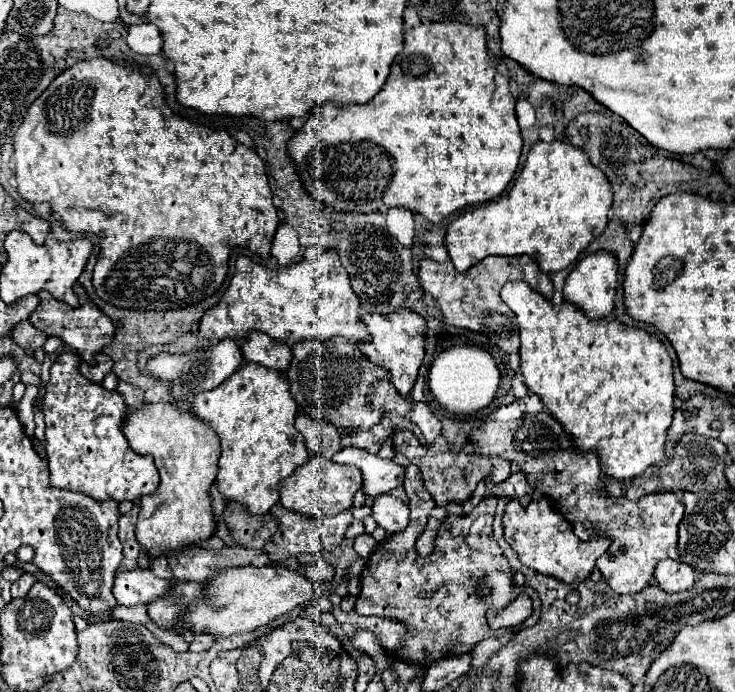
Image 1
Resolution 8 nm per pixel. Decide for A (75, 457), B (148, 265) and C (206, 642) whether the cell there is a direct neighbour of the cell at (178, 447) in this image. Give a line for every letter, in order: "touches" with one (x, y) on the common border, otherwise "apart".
A: touches (141, 454)
B: apart
C: apart

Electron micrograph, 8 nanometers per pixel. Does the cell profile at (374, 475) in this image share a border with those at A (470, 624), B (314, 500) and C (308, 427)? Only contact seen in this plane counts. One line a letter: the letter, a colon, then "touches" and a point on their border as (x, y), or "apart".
A: touches (404, 476)
B: touches (352, 465)
C: touches (335, 453)

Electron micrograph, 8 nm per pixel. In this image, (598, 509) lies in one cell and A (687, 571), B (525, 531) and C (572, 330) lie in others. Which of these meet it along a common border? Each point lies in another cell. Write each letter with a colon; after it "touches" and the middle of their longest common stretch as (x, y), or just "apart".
A: touches (658, 562)
B: touches (575, 531)
C: touches (574, 443)

